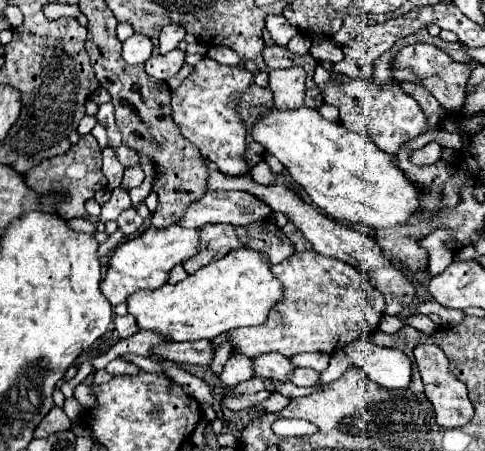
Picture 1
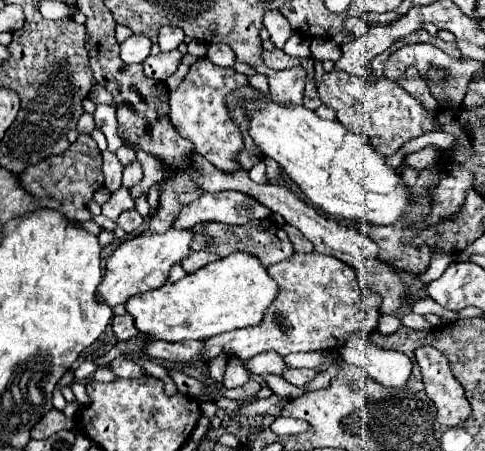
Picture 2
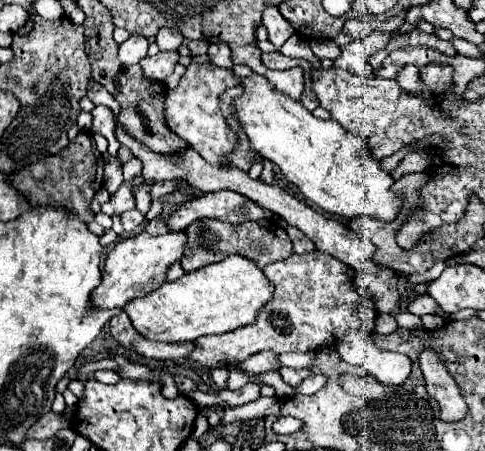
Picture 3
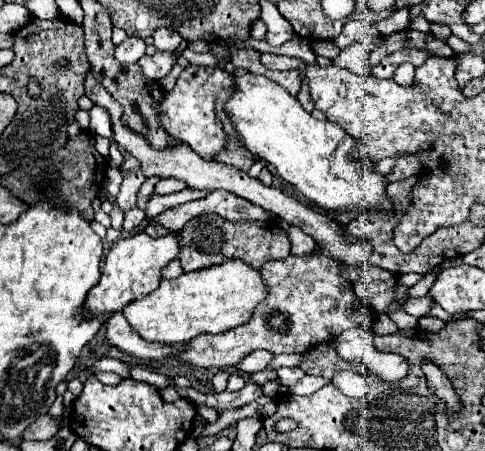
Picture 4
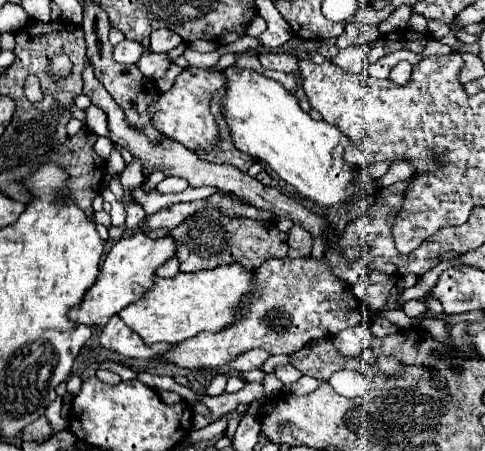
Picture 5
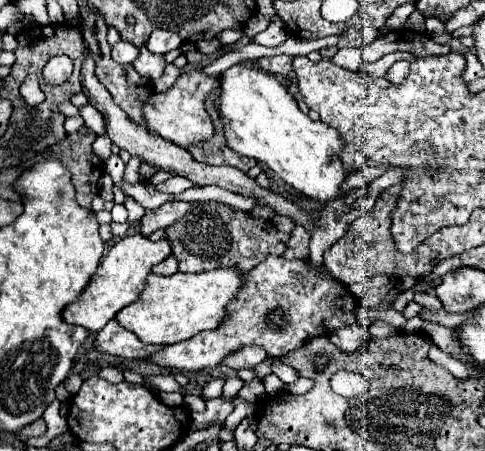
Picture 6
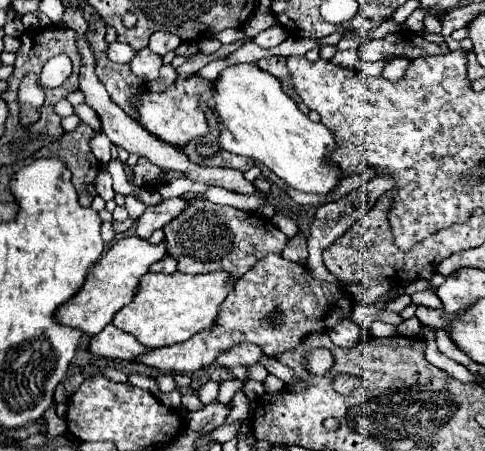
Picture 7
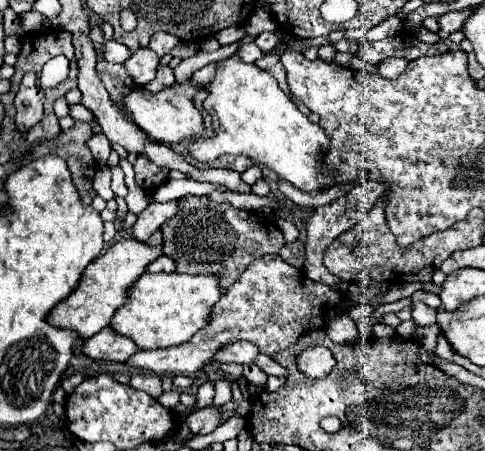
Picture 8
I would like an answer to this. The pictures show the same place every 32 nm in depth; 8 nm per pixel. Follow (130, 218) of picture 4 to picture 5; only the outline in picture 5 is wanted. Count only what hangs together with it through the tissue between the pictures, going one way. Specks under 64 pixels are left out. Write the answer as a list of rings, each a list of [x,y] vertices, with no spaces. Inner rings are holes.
[[[130,202],[126,206],[126,212],[128,212],[128,216],[126,216],[126,226],[128,228],[136,228],[144,220],[144,216],[146,216],[144,208],[138,202]]]

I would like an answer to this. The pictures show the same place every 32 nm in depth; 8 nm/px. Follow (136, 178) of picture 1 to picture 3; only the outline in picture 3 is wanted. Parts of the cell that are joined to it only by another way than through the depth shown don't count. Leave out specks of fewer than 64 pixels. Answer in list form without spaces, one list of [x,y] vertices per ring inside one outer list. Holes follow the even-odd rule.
[[[137,158],[124,163],[122,165],[124,182],[129,182],[132,178],[141,175],[142,164]]]

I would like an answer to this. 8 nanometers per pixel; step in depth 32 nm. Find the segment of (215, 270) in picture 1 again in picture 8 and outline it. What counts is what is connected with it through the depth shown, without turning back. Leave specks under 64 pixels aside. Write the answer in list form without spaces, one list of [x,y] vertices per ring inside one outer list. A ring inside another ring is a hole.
[[[142,274],[128,290],[128,300],[112,314],[110,326],[116,334],[128,336],[140,350],[168,348],[184,344],[202,326],[208,324],[212,306],[220,300],[216,276],[190,276],[190,274]]]

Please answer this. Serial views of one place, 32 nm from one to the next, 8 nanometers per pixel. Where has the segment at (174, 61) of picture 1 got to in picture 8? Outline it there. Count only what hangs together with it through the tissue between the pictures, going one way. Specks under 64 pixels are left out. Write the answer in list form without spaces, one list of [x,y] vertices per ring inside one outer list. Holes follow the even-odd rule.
[[[142,48],[132,52],[132,56],[124,62],[124,68],[132,80],[136,80],[138,86],[146,86],[156,78],[158,68],[158,56],[150,48]]]

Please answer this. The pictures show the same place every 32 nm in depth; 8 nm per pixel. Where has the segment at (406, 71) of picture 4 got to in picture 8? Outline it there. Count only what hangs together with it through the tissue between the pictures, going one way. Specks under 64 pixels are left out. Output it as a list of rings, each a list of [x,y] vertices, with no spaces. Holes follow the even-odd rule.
[[[388,58],[388,60],[378,62],[376,72],[380,76],[384,76],[384,78],[396,78],[396,76],[400,76],[404,72],[406,64],[408,64],[406,58]]]

